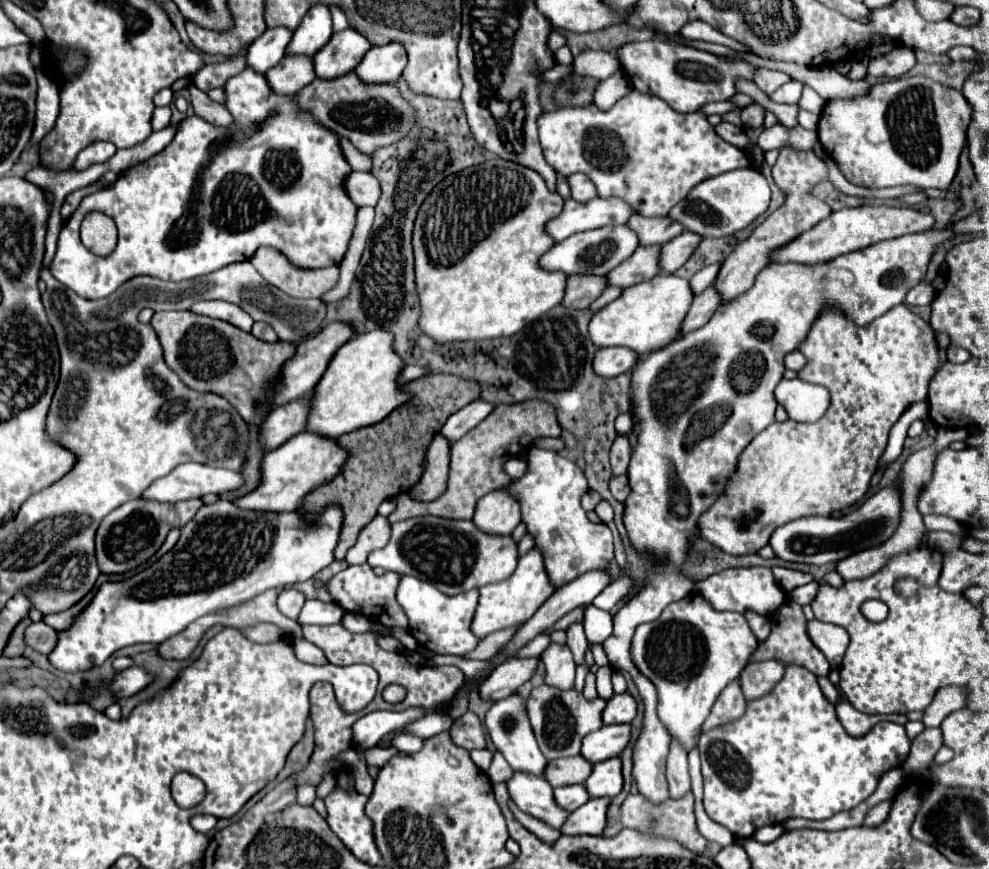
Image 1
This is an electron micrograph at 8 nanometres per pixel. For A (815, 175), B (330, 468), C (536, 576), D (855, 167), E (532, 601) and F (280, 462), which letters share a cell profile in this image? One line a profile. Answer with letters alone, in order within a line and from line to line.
A
B F
C E
D

